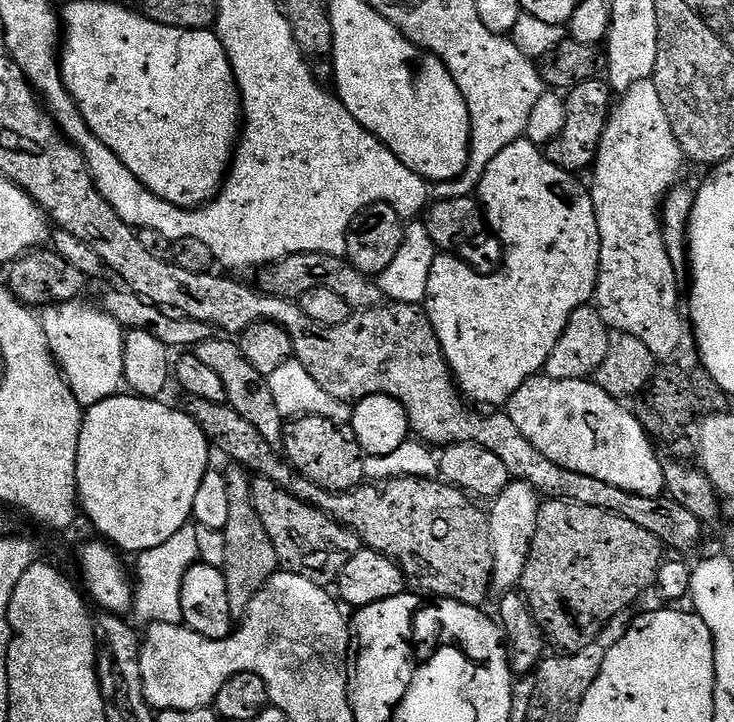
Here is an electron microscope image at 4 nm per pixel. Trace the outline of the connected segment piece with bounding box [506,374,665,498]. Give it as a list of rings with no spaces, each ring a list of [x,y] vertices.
[[[546,375],[531,376],[526,382],[522,382],[522,386],[518,386],[518,390],[513,394],[507,402],[506,411],[508,417],[514,422],[514,426],[518,426],[518,430],[522,430],[522,434],[526,439],[534,445],[536,449],[546,458],[550,458],[550,462],[558,462],[558,466],[562,466],[566,470],[574,470],[574,474],[586,474],[590,478],[599,478],[600,481],[606,482],[610,486],[618,486],[618,490],[626,490],[630,494],[638,494],[646,498],[654,498],[655,496],[665,495],[664,490],[664,465],[661,457],[656,457],[658,451],[657,445],[651,436],[644,431],[640,425],[639,415],[635,411],[632,412],[621,401],[616,400],[610,394],[606,394],[606,390],[602,390],[600,385],[591,379],[586,380],[555,380]]]

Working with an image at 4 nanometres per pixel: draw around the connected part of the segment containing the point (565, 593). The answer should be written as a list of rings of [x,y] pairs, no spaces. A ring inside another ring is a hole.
[[[545,499],[538,510],[536,529],[534,530],[534,538],[532,539],[530,554],[526,562],[526,570],[522,570],[522,578],[518,588],[534,614],[538,626],[544,631],[545,637],[551,643],[553,640],[560,647],[560,650],[563,650],[565,653],[577,652],[582,650],[582,646],[590,646],[590,642],[594,642],[594,638],[598,638],[598,634],[619,612],[628,612],[631,609],[631,604],[647,588],[649,591],[655,585],[656,575],[660,572],[660,566],[665,556],[665,549],[662,547],[660,540],[654,538],[654,534],[649,534],[646,530],[642,530],[642,526],[634,526],[634,522],[626,522],[626,518],[618,518],[618,514],[606,514],[606,510],[594,510],[594,506],[582,506],[581,504],[572,503],[570,500]]]

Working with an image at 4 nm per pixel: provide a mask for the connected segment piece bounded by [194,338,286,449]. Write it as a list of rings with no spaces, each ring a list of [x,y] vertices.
[[[213,338],[197,344],[194,354],[198,362],[203,362],[207,368],[214,370],[218,378],[222,378],[222,386],[226,386],[226,403],[229,408],[233,408],[246,422],[266,438],[266,442],[271,448],[279,449],[284,443],[285,417],[278,414],[278,406],[274,406],[274,398],[270,394],[270,386],[267,379],[246,362],[242,354],[239,343],[232,338]]]

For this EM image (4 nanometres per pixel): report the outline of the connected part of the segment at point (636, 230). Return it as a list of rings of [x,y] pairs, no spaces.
[[[643,80],[632,86],[626,94],[626,100],[628,100],[628,112],[616,110],[609,115],[608,124],[604,127],[604,136],[600,140],[600,152],[596,156],[595,165],[590,172],[593,184],[591,184],[590,191],[594,202],[594,214],[598,218],[598,234],[600,235],[600,273],[596,283],[594,307],[600,317],[608,323],[611,331],[634,334],[634,338],[638,338],[638,342],[646,342],[646,350],[650,350],[650,354],[654,354],[657,358],[675,357],[680,351],[680,343],[686,334],[686,324],[684,328],[683,322],[680,321],[680,312],[676,309],[679,304],[681,307],[682,296],[680,300],[680,288],[676,285],[678,274],[666,254],[666,242],[662,227],[662,201],[673,191],[672,183],[679,178],[680,171],[683,170],[684,164],[686,165],[686,157],[670,130],[670,122],[666,118],[666,110],[662,110],[662,98],[658,98],[655,80]]]

